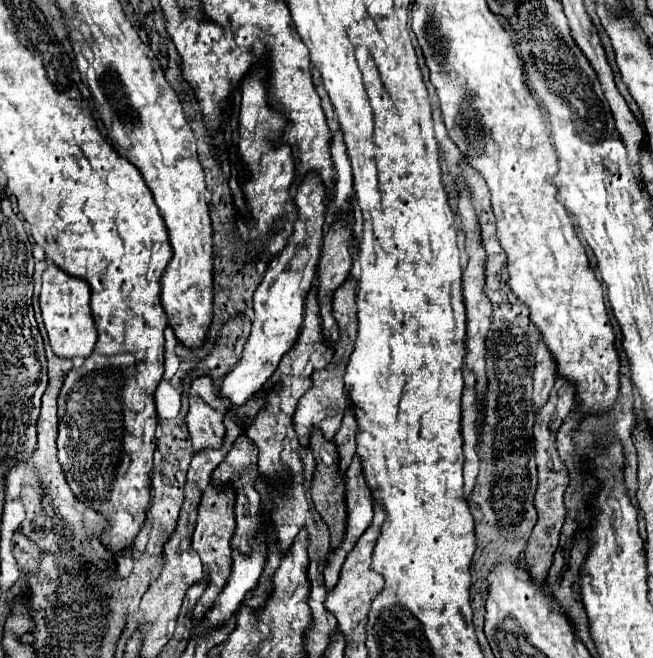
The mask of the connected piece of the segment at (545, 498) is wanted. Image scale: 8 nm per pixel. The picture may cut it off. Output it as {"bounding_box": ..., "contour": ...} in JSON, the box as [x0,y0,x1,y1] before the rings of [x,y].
{"bounding_box":[524,376,574,586],"contour":[[[556,376],[554,390],[550,392],[550,398],[546,400],[546,404],[538,408],[534,430],[532,430],[534,444],[536,444],[536,464],[538,464],[538,490],[536,490],[536,496],[534,496],[534,506],[538,510],[538,522],[532,530],[530,540],[528,540],[528,546],[526,546],[526,552],[524,552],[524,564],[526,564],[526,570],[532,578],[532,582],[538,584],[538,586],[542,586],[546,582],[548,570],[552,566],[554,552],[558,548],[560,528],[562,528],[562,522],[564,522],[564,516],[566,516],[562,496],[568,488],[570,476],[568,476],[568,470],[566,470],[566,466],[564,466],[564,462],[562,462],[562,458],[558,456],[558,450],[556,450],[556,430],[566,420],[568,412],[572,410],[572,404],[574,404],[574,390],[570,390],[570,382],[566,382],[566,378]]]}

